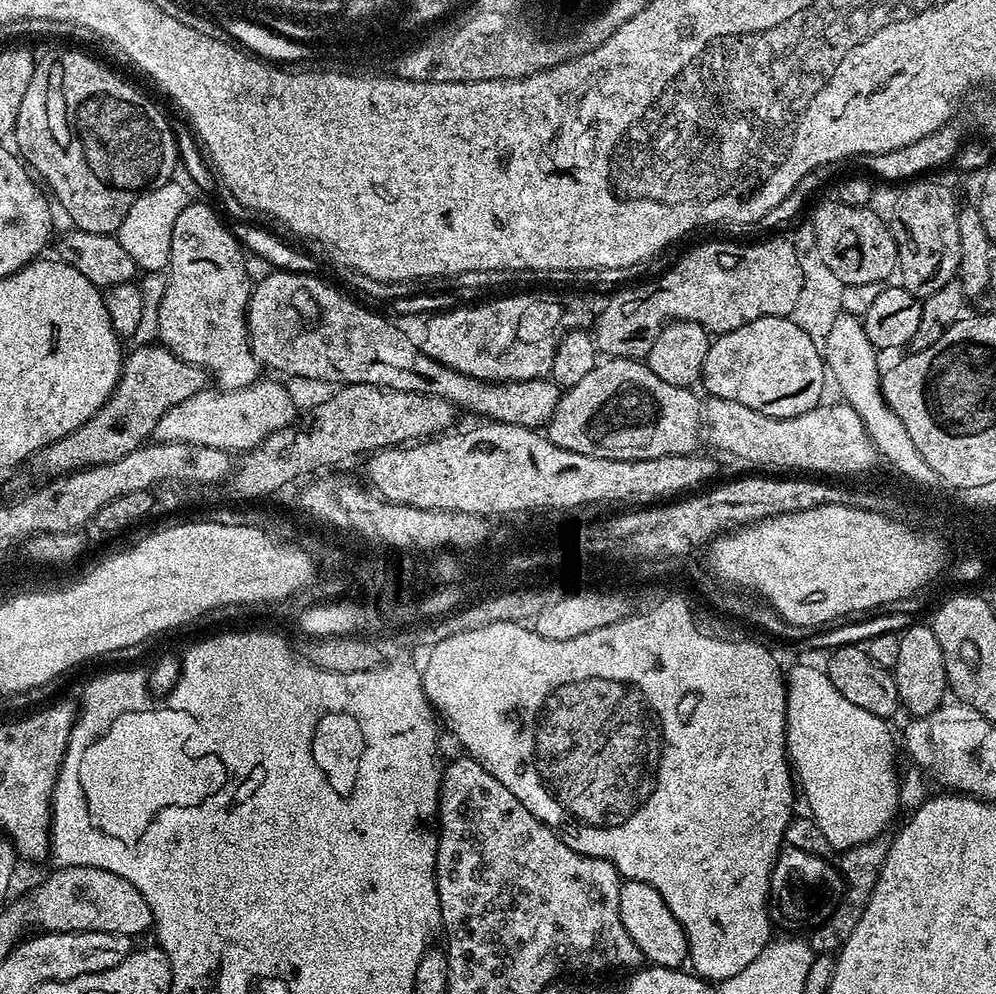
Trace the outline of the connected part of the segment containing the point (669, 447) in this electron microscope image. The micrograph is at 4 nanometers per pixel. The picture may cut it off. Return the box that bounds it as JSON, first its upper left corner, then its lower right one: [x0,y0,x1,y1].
[546,358,702,460]

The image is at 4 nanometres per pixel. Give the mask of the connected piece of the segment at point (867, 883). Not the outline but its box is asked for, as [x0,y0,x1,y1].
[810,838,889,954]

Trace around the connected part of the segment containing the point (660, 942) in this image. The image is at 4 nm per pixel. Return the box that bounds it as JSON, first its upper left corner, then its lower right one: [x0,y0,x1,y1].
[620,880,688,968]

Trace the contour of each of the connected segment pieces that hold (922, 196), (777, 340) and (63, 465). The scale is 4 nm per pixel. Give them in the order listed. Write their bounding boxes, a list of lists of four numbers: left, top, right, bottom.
[[890,178,962,298],[702,316,826,418],[38,342,205,477]]

